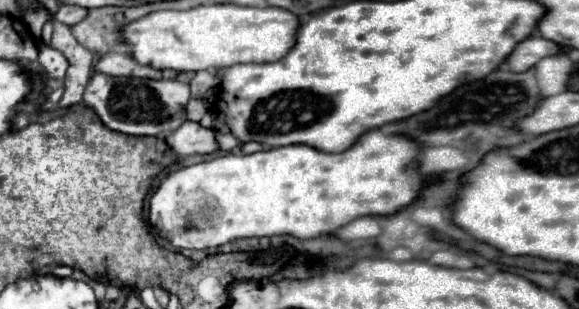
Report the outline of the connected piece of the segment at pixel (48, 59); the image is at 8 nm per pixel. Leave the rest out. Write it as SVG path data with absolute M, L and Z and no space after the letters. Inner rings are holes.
M42 44L40 46L40 58L38 58L40 66L44 68L44 72L54 78L54 80L64 80L66 76L66 68L68 68L68 60L58 52L54 50L52 46L46 46Z

